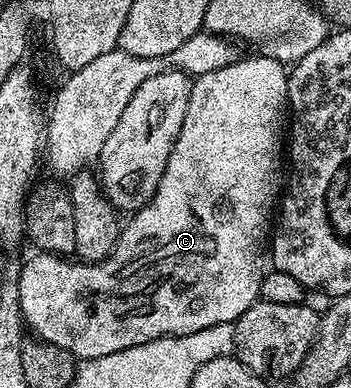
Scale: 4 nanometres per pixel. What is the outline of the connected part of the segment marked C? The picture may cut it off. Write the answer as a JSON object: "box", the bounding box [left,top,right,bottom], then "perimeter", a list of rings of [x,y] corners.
{"box":[17,54,289,361],"perimeter":[[[256,54],[257,56],[249,56],[238,58],[233,64],[223,66],[222,69],[213,70],[211,73],[205,73],[202,76],[196,77],[193,80],[193,89],[191,90],[191,98],[187,106],[187,114],[183,118],[183,126],[177,135],[177,141],[173,143],[173,149],[169,155],[169,161],[165,167],[159,186],[155,190],[155,194],[144,206],[137,209],[132,213],[131,219],[133,220],[128,225],[127,223],[122,227],[121,235],[117,238],[117,245],[113,247],[113,253],[105,257],[100,262],[74,262],[72,259],[66,258],[64,255],[53,255],[50,252],[38,251],[35,256],[31,257],[26,264],[22,263],[19,268],[19,275],[17,277],[17,285],[19,286],[19,298],[21,299],[21,318],[26,329],[33,328],[32,335],[38,340],[46,340],[48,344],[54,344],[56,348],[63,349],[64,352],[69,353],[70,356],[76,358],[78,361],[94,360],[95,358],[103,358],[107,354],[115,354],[119,350],[127,350],[131,346],[139,346],[146,344],[152,340],[158,340],[164,336],[186,336],[187,334],[195,334],[195,330],[207,330],[216,324],[233,324],[235,320],[239,319],[248,307],[255,303],[261,294],[261,283],[267,271],[267,241],[271,236],[271,221],[275,216],[275,205],[279,200],[279,188],[277,192],[277,183],[282,183],[283,172],[280,172],[281,164],[283,168],[283,132],[281,136],[281,127],[286,127],[287,124],[287,105],[289,103],[289,72],[286,65],[281,61],[276,60],[274,56],[266,56],[264,54]]]}

